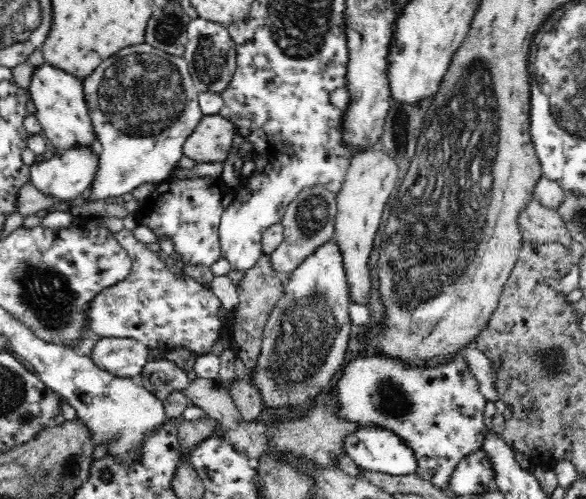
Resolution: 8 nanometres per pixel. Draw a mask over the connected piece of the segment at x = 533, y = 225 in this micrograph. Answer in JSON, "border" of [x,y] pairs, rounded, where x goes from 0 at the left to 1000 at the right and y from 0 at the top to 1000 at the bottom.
{"border":[[[911,395],[891,421],[884,447],[894,485],[906,489],[956,485],[968,497],[973,493],[973,469],[949,419],[925,413]]]}

